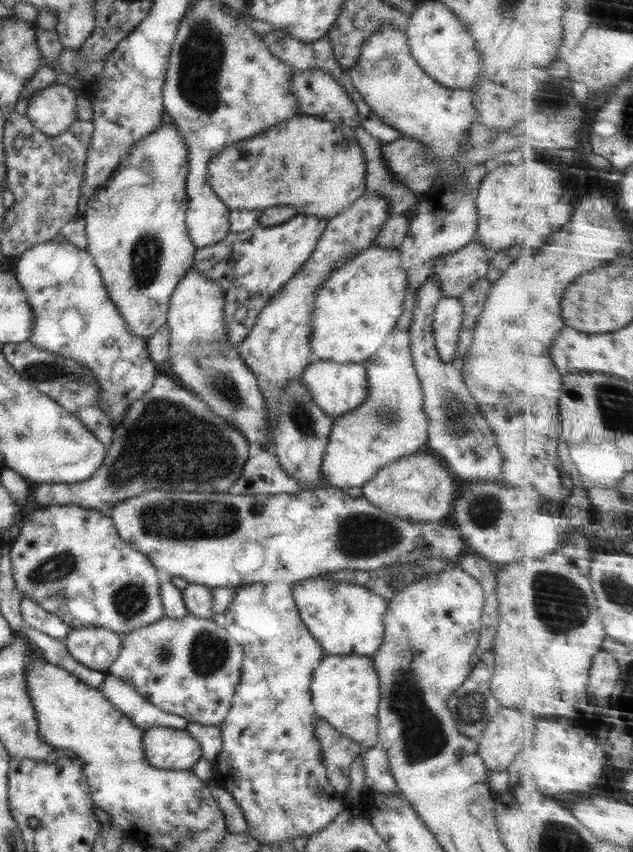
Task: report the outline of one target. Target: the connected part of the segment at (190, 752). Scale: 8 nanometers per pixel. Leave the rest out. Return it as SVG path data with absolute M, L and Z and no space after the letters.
M150 727L143 732L142 742L147 762L156 769L191 770L202 757L200 743L186 729Z

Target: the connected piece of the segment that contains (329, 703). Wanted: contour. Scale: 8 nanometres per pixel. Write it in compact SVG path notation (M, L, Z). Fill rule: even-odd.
M324 655L310 681L311 701L319 719L328 721L338 732L360 743L364 748L375 746L377 740L380 681L371 657L362 655Z

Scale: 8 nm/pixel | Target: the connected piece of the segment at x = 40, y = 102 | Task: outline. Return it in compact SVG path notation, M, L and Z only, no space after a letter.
M57 81L29 100L25 115L44 134L52 137L62 134L75 121L78 90L76 85Z

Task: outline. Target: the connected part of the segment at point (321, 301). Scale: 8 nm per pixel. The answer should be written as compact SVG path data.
M370 245L367 249L348 255L343 265L329 274L320 294L313 300L311 312L312 334L309 343L315 359L344 364L363 363L375 356L403 314L404 296L408 290L408 275L403 268L398 249Z

